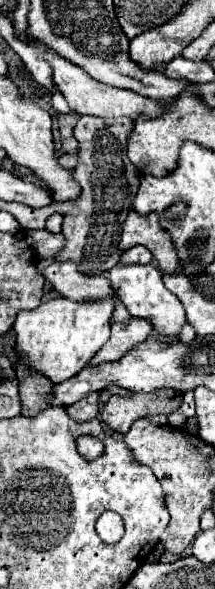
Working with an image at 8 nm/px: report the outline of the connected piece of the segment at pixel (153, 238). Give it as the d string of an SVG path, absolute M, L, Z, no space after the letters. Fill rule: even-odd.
M130 210L120 238L120 248L128 250L130 246L144 244L154 254L154 264L162 272L174 274L178 270L178 254L174 250L174 242L170 240L170 234L160 226L158 214L138 214Z

